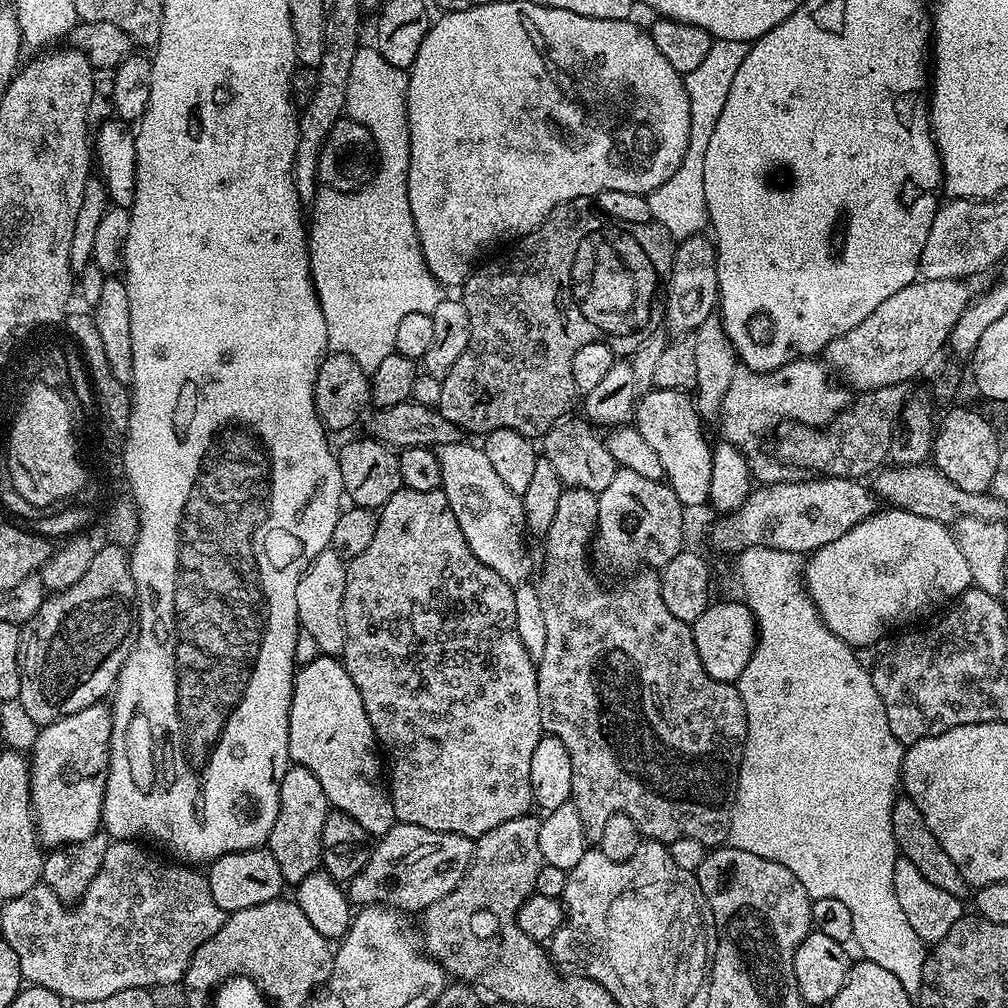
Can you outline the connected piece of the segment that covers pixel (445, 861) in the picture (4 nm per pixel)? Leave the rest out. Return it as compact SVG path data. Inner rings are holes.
M395 823L386 835L379 837L373 843L372 857L366 862L366 866L353 880L347 881L346 891L348 899L356 906L387 906L397 909L405 914L419 913L428 908L438 898L446 898L458 882L466 874L466 870L472 864L472 850L474 840L471 836L454 834L453 832L435 832L426 830L422 826L413 824Z

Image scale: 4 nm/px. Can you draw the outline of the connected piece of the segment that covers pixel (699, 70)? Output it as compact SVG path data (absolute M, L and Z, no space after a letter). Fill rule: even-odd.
M713 39L710 54L695 70L684 76L686 94L690 98L690 142L684 161L674 170L672 177L662 186L658 186L648 196L650 214L655 223L661 224L671 234L673 241L679 242L691 236L701 235L709 227L706 210L706 181L702 179L706 163L706 145L710 143L710 134L718 126L718 117L722 115L722 106L726 106L726 96L734 83L734 74L746 58L750 44L746 40Z

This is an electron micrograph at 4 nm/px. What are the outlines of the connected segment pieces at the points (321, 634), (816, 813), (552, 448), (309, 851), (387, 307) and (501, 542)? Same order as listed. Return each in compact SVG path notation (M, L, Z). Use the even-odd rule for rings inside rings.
M329 546L314 558L303 578L298 582L296 597L298 598L298 618L305 637L309 636L320 647L325 656L339 657L344 651L346 630L342 614L342 598L346 594L347 563Z
M745 548L739 553L740 559L740 588L744 591L743 603L756 619L756 645L752 651L750 662L746 662L746 670L742 670L739 680L735 681L736 689L740 691L742 706L746 706L746 722L748 733L744 743L744 753L740 759L740 776L736 780L736 794L732 801L732 821L728 840L731 847L738 850L750 850L750 854L758 854L758 858L770 858L770 862L778 862L806 886L808 895L813 898L839 898L854 918L856 931L854 944L860 947L859 955L870 962L878 962L878 966L890 970L898 982L902 982L902 990L916 998L920 995L922 986L922 966L926 955L926 944L920 940L913 927L906 920L903 910L898 904L894 892L894 868L898 857L894 830L892 829L892 807L901 787L900 768L904 764L905 745L894 738L890 726L886 722L886 706L882 706L882 698L872 681L869 669L858 664L854 649L838 634L834 634L822 622L814 602L802 583L802 560L795 552L783 552L773 548Z
M569 415L559 420L542 437L542 456L549 460L558 473L560 483L569 488L581 488L599 494L610 486L618 465L610 458L610 450L601 433L583 415ZM600 435L600 436L599 436ZM544 444L544 448L543 448Z
M292 764L280 780L280 805L278 818L274 818L274 830L270 830L266 847L272 851L278 861L278 870L282 870L285 885L295 886L311 872L321 867L324 847L322 846L322 826L330 805L322 782L310 774L301 764Z
M361 46L356 49L354 62L350 66L350 82L346 86L346 112L351 119L357 120L370 134L376 143L378 153L378 167L376 175L363 188L356 192L339 192L333 188L321 187L317 191L315 200L310 205L310 231L308 233L308 261L312 267L312 285L316 288L316 297L322 306L322 314L326 318L326 334L328 335L328 347L332 352L341 352L358 362L366 370L371 370L378 366L391 352L395 352L396 343L394 334L398 330L398 322L406 318L406 314L422 314L431 312L438 306L442 299L442 285L434 278L434 274L426 266L424 254L418 230L414 226L414 214L410 214L410 194L408 193L408 167L410 166L411 156L411 134L408 132L408 72L398 66L390 66L390 62L375 46Z
M467 442L441 444L435 449L435 454L442 466L442 490L454 510L454 518L458 518L458 526L462 526L462 534L474 556L486 566L490 566L490 570L494 570L494 574L498 574L498 578L502 578L507 584L515 586L529 583L532 560L528 557L527 546L524 545L526 525L523 499L512 492L510 486L502 482L502 478L498 478L490 458L486 458L483 447L476 445L475 448Z

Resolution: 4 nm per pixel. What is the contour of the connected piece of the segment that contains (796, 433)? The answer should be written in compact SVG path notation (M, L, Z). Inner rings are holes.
M902 383L859 393L856 399L860 400L853 399L844 411L836 413L830 423L823 426L789 423L776 440L777 454L785 460L785 465L805 468L808 474L837 476L847 480L871 477L888 460L894 426L910 395L908 387L907 383Z

